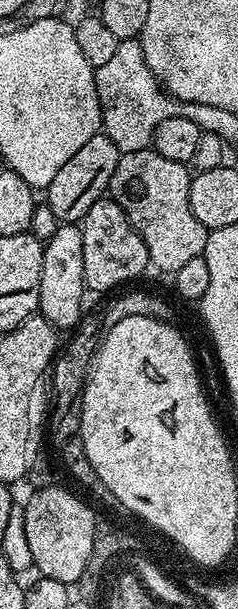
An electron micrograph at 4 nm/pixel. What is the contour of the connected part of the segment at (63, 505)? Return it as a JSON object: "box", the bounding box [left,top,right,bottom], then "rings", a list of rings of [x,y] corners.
{"box":[22,488,97,586],"rings":[[[36,488],[30,493],[27,504],[22,505],[26,541],[32,555],[34,571],[40,577],[56,580],[68,586],[78,585],[86,563],[93,554],[97,517],[79,496],[67,488]]]}

